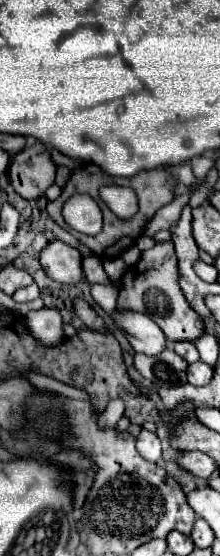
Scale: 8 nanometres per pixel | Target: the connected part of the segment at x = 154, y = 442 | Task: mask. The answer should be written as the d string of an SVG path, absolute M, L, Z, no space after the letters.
M141 429L137 437L137 451L147 459L147 461L157 461L161 457L161 441L153 431Z

